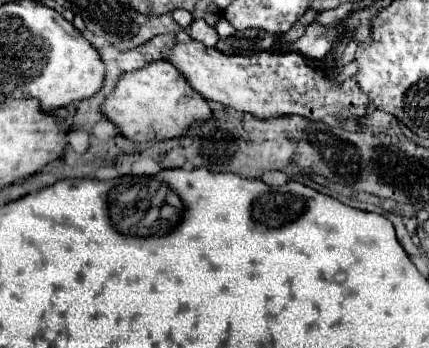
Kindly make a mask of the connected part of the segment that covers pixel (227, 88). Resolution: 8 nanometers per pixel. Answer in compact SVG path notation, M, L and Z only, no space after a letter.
M200 41L174 43L164 49L164 59L172 63L188 85L208 101L222 103L236 111L252 113L258 119L280 115L302 115L314 121L324 121L332 127L358 129L360 119L366 117L368 97L360 91L354 77L344 85L334 85L320 69L312 67L302 55L268 51L260 55L224 55L216 49L204 47Z

